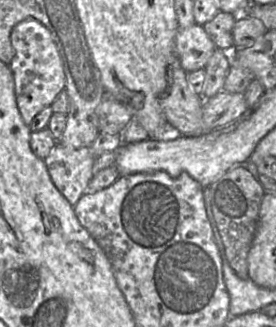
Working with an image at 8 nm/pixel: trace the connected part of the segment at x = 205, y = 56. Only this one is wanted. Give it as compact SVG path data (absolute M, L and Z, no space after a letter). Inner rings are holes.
M197 23L180 28L174 39L174 54L187 73L203 69L215 49L203 26Z

